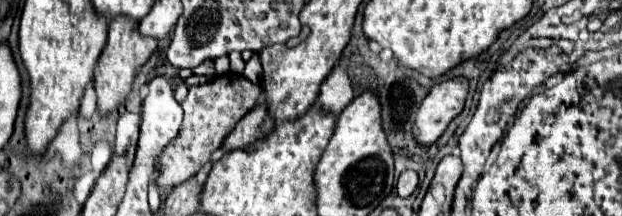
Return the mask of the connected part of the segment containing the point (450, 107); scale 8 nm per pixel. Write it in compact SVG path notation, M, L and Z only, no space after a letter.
M454 77L436 83L420 105L416 115L418 143L424 147L432 145L450 125L450 121L462 113L468 95L468 79Z

